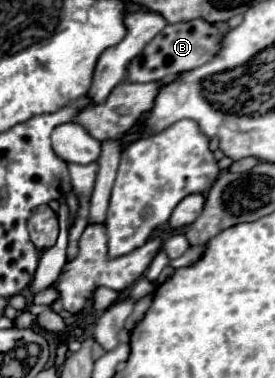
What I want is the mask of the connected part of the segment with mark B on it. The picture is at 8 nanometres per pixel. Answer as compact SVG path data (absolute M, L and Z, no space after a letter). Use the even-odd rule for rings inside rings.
M193 20L193 22L179 22L179 24L167 24L161 34L145 46L145 50L129 62L129 74L125 82L161 82L169 80L185 70L193 70L205 62L209 62L215 52L219 50L219 36L215 24L209 24L205 20Z

